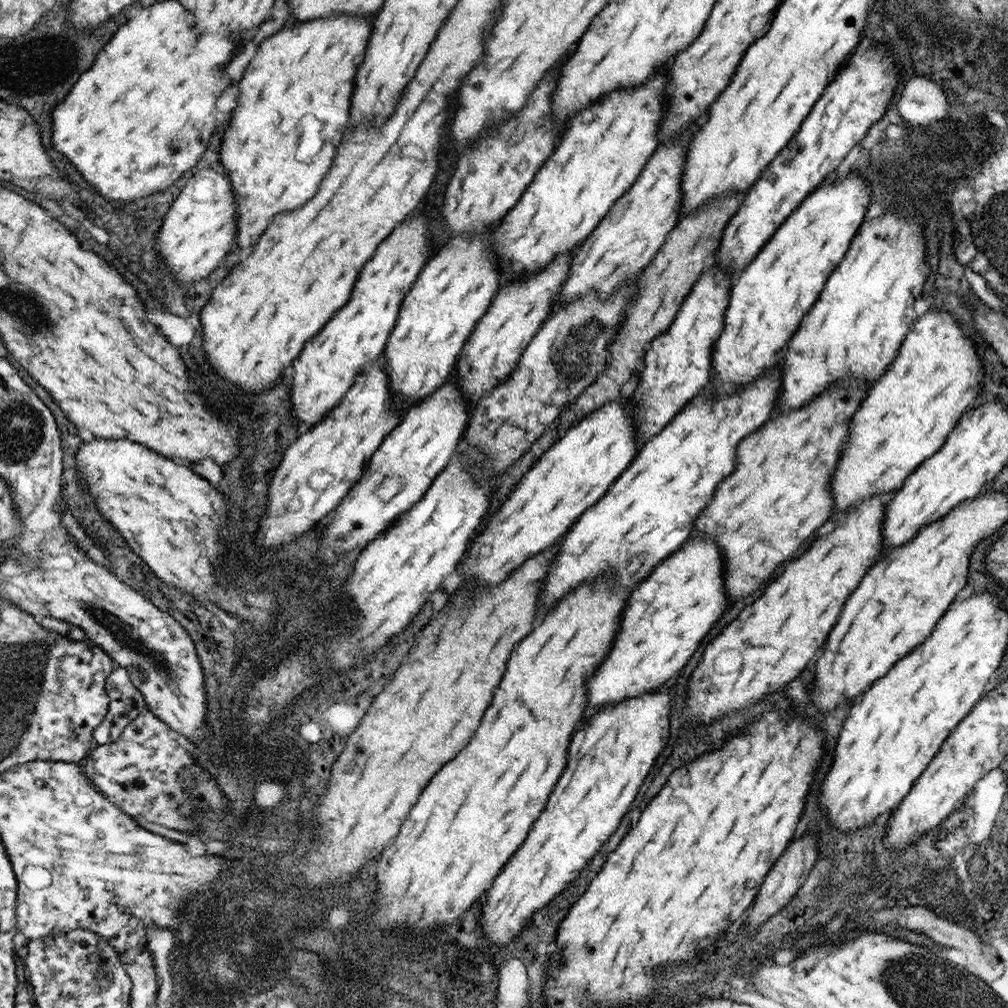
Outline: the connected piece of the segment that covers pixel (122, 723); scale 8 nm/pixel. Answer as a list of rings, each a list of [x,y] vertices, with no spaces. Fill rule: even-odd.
[[[114,668],[106,680],[110,704],[109,712],[104,722],[96,728],[93,734],[94,745],[105,745],[118,739],[127,724],[138,717],[146,708],[142,691],[138,690],[128,671],[124,668]]]

